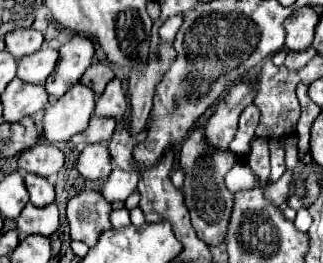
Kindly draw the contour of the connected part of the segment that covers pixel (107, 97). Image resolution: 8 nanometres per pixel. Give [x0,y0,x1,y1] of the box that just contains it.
[95,79,127,119]

